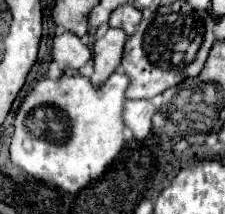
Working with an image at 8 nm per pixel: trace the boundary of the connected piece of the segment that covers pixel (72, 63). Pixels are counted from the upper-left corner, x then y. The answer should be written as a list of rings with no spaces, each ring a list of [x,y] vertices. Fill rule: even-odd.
[[[62,32],[54,36],[52,58],[64,70],[78,70],[92,58],[92,52],[76,34]]]

